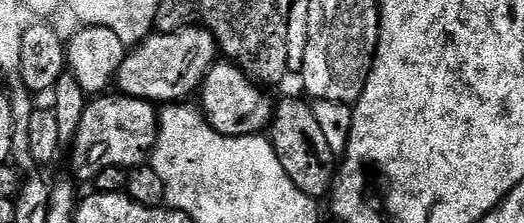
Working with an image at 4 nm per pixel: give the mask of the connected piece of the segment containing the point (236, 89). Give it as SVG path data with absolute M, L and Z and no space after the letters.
M222 59L210 68L200 86L200 112L208 124L220 135L225 137L256 137L265 134L270 128L270 120L274 117L275 98L270 98L265 88L258 82L250 80L244 70Z

